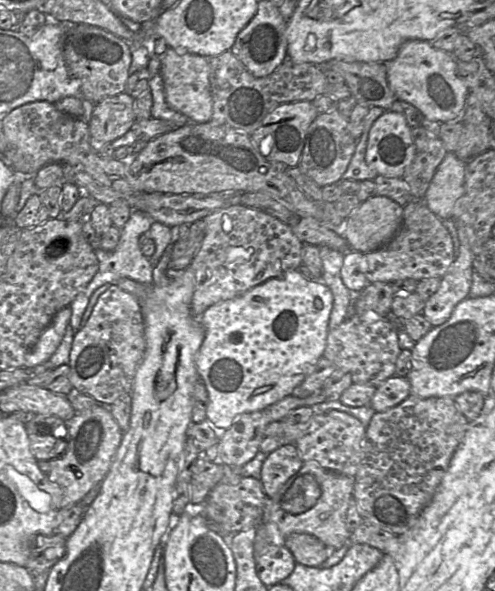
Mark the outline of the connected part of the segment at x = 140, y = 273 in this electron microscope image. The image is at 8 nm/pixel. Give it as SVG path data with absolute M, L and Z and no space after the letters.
M132 210L130 218L121 229L121 235L116 248L113 251L105 251L100 247L95 249L95 254L99 261L99 269L92 280L77 294L73 302L70 304L72 310L70 326L73 330L77 329L77 332L79 331L81 327L81 320L89 303L90 297L93 292L102 285L116 284L120 278L129 278L143 285L153 284L154 265L150 262L149 258L143 255L139 247L139 238L150 230L153 222L157 221L153 221L151 217L141 211Z

